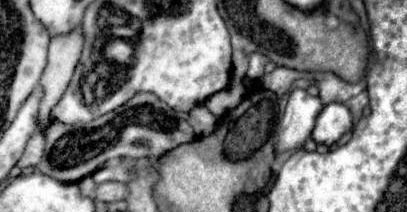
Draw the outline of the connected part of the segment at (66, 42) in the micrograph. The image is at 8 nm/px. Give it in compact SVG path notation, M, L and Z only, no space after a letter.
M80 28L68 32L66 36L52 36L48 50L48 64L42 72L40 86L44 88L44 98L40 104L40 122L48 120L50 110L62 98L74 68L80 60L80 50L84 46L84 32Z

